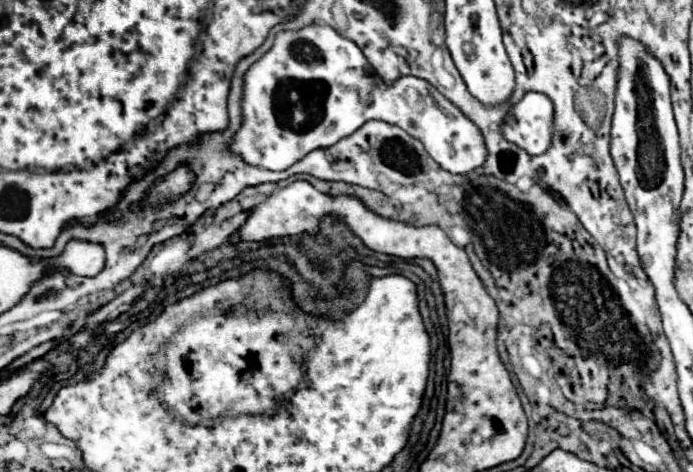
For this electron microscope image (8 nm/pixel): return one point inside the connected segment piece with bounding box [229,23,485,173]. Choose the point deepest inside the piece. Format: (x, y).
(313, 87)

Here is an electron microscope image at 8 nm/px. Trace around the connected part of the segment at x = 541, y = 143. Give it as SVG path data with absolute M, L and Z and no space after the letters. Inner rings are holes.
M527 93L505 115L503 127L501 127L503 139L525 149L529 155L545 153L549 147L549 137L551 137L551 127L553 127L551 105L553 103L547 95ZM537 117L541 117L541 125Z

